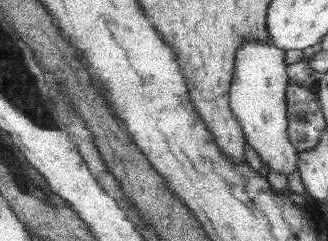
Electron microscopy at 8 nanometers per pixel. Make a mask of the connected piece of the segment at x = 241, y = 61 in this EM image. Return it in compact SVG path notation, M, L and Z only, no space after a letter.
M250 40L238 50L230 90L232 111L245 131L248 144L271 172L285 177L297 172L301 163L300 151L289 138L288 66L285 64L285 50L277 48L272 41L261 44Z

